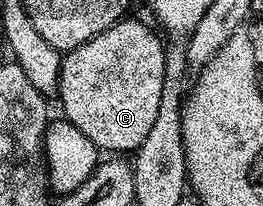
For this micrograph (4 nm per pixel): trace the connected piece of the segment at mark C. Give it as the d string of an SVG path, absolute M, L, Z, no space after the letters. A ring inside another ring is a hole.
M122 17L117 23L112 23L110 27L103 33L99 33L95 37L91 37L83 45L79 45L75 49L64 52L61 60L61 72L59 73L59 81L57 82L56 94L61 95L61 107L64 118L69 120L71 125L75 125L75 129L79 129L79 133L83 133L83 137L90 139L95 146L105 153L125 153L121 151L136 152L137 148L143 145L143 137L147 137L147 132L151 130L151 125L155 125L155 116L159 114L159 101L163 97L163 77L165 76L165 49L166 44L161 43L162 36L156 30L152 31L145 23L140 23L137 19L129 19L130 17Z

